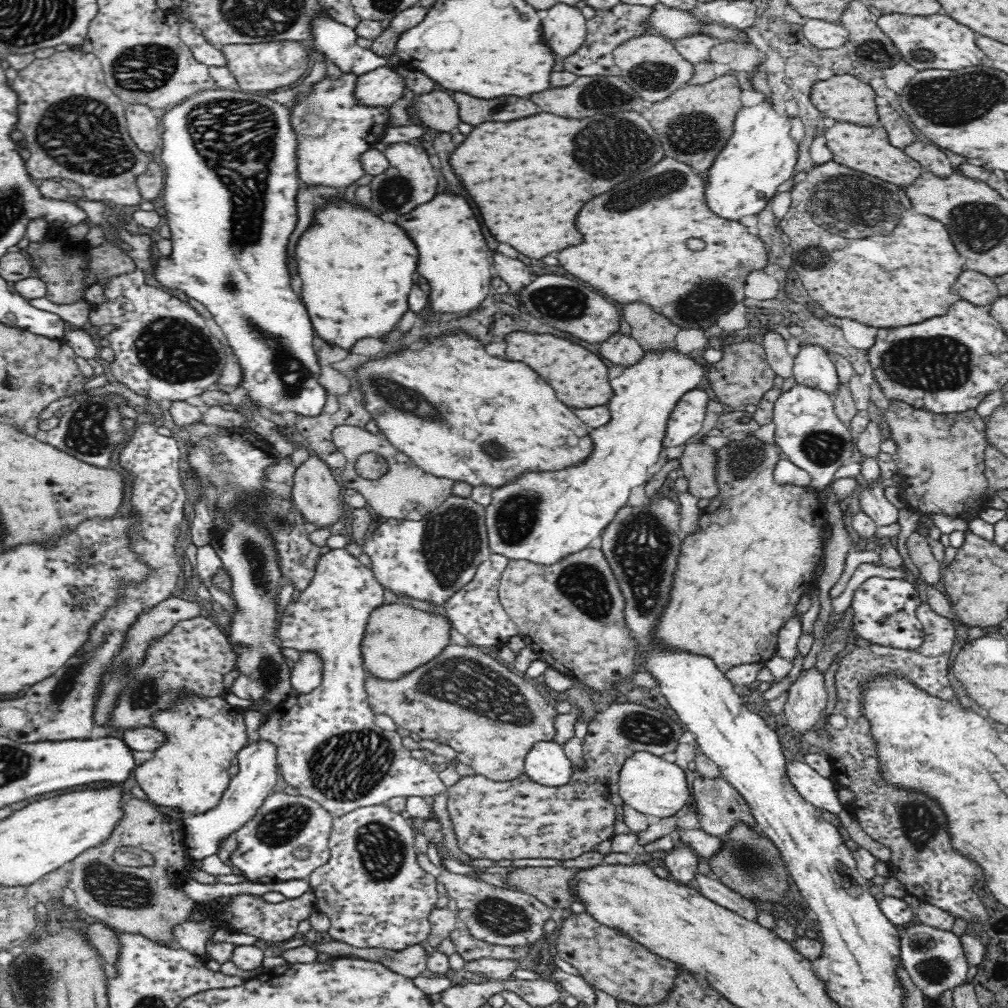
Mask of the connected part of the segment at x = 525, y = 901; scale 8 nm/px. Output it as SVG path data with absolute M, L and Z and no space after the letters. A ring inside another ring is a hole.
M417 850L416 858L424 872L433 875L447 887L448 897L453 902L453 908L457 910L460 925L467 926L475 938L500 946L522 946L533 945L542 936L542 926L551 918L552 908L540 902L534 895L502 889L482 880L476 881L465 875L447 872L432 864L426 852Z

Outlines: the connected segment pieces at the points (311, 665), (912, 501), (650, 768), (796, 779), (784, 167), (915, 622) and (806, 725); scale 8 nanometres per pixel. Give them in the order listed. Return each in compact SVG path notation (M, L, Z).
M302 652L299 661L291 670L291 688L293 695L308 694L321 683L321 660L319 656Z
M889 400L885 415L889 437L896 445L892 460L896 463L896 475L902 480L904 502L909 508L921 514L943 514L948 516L961 515L968 506L980 510L983 500L988 498L986 489L989 488L985 475L985 449L987 439L983 433L985 423L976 409L959 413L933 413L930 410L916 408L904 401Z
M648 751L635 752L619 768L618 788L624 803L641 814L668 818L683 813L691 799L686 783L686 773L676 763Z
M792 761L788 763L788 777L796 787L796 790L816 809L828 811L832 814L840 814L843 804L838 799L838 790L830 779L818 774L806 762Z
M763 103L753 107L741 107L736 116L733 126L732 142L728 139L728 144L720 150L712 166L706 172L706 206L710 212L716 216L730 220L730 222L740 222L745 216L757 216L768 206L768 202L778 190L778 186L785 180L792 178L793 168L797 161L797 144L791 137L790 120L794 113L791 111L787 118L779 118L772 108L773 104Z
M873 576L853 592L850 608L853 609L854 630L861 638L874 644L906 650L917 649L923 643L925 635L922 621L916 614L920 605L921 600L911 580Z
M816 666L803 675L789 688L784 714L787 724L798 735L808 734L826 706L826 690L823 675Z

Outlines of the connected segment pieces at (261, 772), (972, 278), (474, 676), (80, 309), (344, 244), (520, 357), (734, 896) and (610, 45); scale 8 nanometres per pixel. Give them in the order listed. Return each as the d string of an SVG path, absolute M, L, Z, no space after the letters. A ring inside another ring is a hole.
M262 737L254 742L246 741L245 745L236 752L237 774L231 778L228 790L224 792L219 806L200 817L184 817L182 825L185 827L185 844L192 860L202 861L216 853L220 840L238 832L258 812L267 794L276 786L276 778L278 778L276 745Z
M964 270L960 278L956 280L956 290L960 298L972 302L972 304L988 304L994 302L999 297L999 290L992 277L974 272L974 270Z
M456 644L448 645L436 658L430 662L420 666L416 670L412 670L410 674L406 674L406 677L400 678L396 682L386 682L379 678L374 678L371 674L367 674L364 686L366 687L366 693L368 693L368 703L372 707L374 714L384 712L388 714L395 721L398 728L406 728L419 734L420 738L433 739L442 745L450 745L457 752L457 762L468 764L476 770L478 775L485 776L496 782L506 782L518 778L518 776L525 774L525 760L528 756L528 752L532 750L532 746L538 742L555 742L556 738L556 716L559 715L556 709L555 702L551 701L551 698L545 694L540 694L537 689L528 681L522 679L522 677L508 671L504 665L498 663L497 659L494 659L484 653L482 653L475 645L469 645L462 647Z
M23 296L24 302L29 303L32 307L40 310L60 315L60 317L68 324L76 327L76 329L86 329L89 326L88 312L90 312L89 303L84 300L73 303L56 303L44 298L26 298Z
M346 202L330 204L316 216L316 224L300 238L296 246L298 274L302 278L302 300L308 308L316 337L334 349L353 353L358 341L365 338L382 340L408 312L408 292L416 268L416 248L404 232L380 218L358 210Z
M512 332L504 338L506 342L506 356L518 362L524 362L536 370L558 394L558 398L566 406L574 408L592 408L592 406L606 405L614 392L608 380L608 368L588 350L550 334L526 334L526 332Z
M697 872L695 879L700 887L700 892L708 898L708 900L711 900L718 904L718 906L723 906L748 920L758 920L758 912L760 910L756 908L755 903L750 899L744 898L737 892L730 890L712 875L706 876Z
M644 5L614 6L610 10L598 10L594 18L587 20L587 36L576 54L564 58L564 70L577 77L616 76L621 74L619 66L614 62L613 50L632 37L643 34L643 20L651 14L652 8Z

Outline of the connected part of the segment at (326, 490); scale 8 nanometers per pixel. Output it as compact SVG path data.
M315 455L296 468L291 495L295 508L303 516L305 522L314 524L318 529L331 527L342 518L344 502L341 498L341 489L342 483L338 474L331 470L322 458Z

